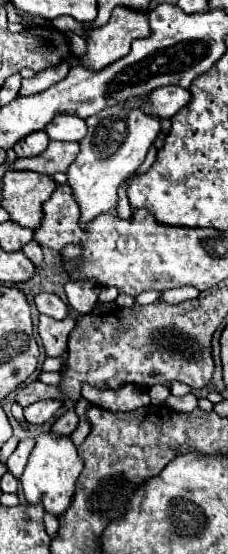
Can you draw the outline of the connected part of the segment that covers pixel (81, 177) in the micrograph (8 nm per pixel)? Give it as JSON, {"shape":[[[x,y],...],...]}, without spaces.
{"shape":[[[132,97],[126,103],[118,103],[86,119],[88,133],[80,141],[78,157],[68,167],[68,185],[72,187],[74,199],[80,207],[80,229],[88,229],[88,223],[96,219],[96,215],[116,209],[120,183],[136,173],[160,133],[160,121],[156,117],[148,117],[140,109],[144,99],[146,97]]]}

